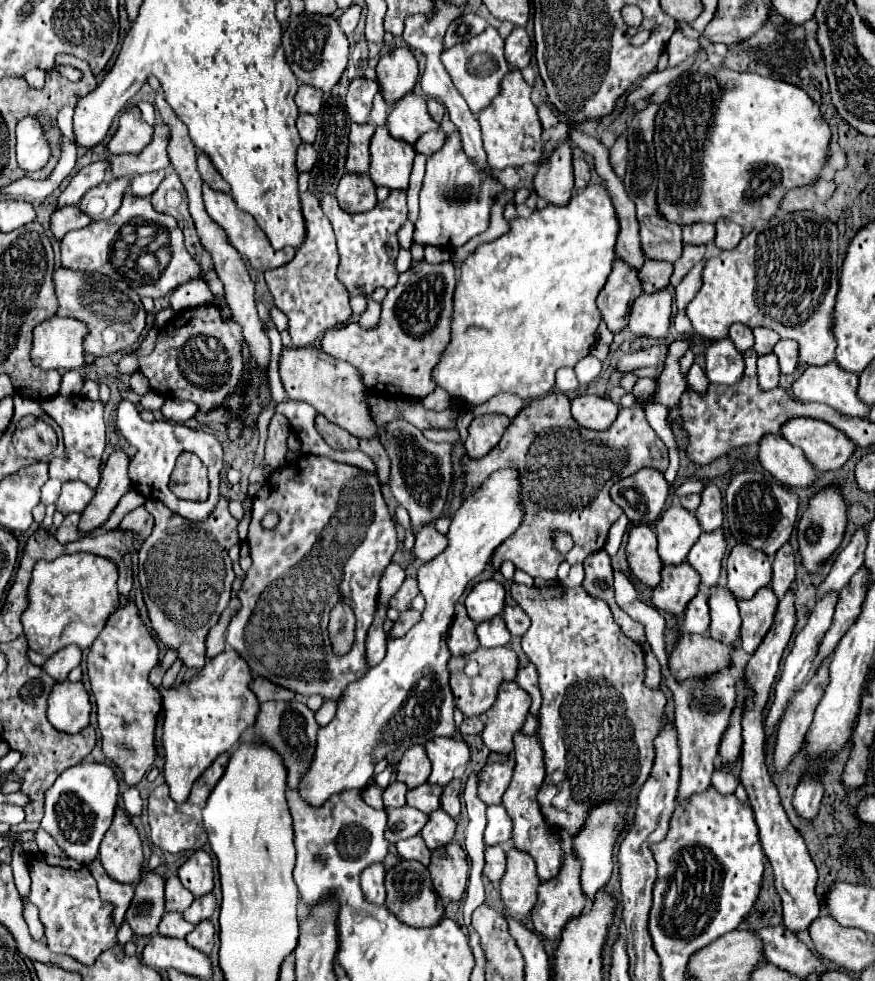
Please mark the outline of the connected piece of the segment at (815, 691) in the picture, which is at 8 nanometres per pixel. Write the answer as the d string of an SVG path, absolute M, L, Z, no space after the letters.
M828 660L822 662L818 672L810 678L810 682L804 686L804 690L798 690L794 698L790 700L774 740L774 770L776 774L786 772L790 760L800 752L804 736L812 724L814 710L818 706L818 700L822 698L822 692L828 684Z

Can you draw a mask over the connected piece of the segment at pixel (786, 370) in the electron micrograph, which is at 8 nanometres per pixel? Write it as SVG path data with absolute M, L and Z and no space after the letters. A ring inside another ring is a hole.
M780 340L774 348L774 354L780 360L782 374L792 374L798 368L798 342L794 340Z

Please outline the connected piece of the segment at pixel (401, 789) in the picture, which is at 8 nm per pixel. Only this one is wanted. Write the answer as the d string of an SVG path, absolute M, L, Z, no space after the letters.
M390 782L390 786L384 790L384 806L386 808L402 808L406 806L406 784L402 782Z

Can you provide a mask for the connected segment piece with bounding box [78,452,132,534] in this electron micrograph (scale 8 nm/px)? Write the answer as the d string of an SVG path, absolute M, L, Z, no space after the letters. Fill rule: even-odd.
M112 452L102 470L102 480L96 488L94 498L80 514L78 532L88 534L100 528L116 508L118 500L130 488L132 488L132 480L128 478L128 456L124 452Z

